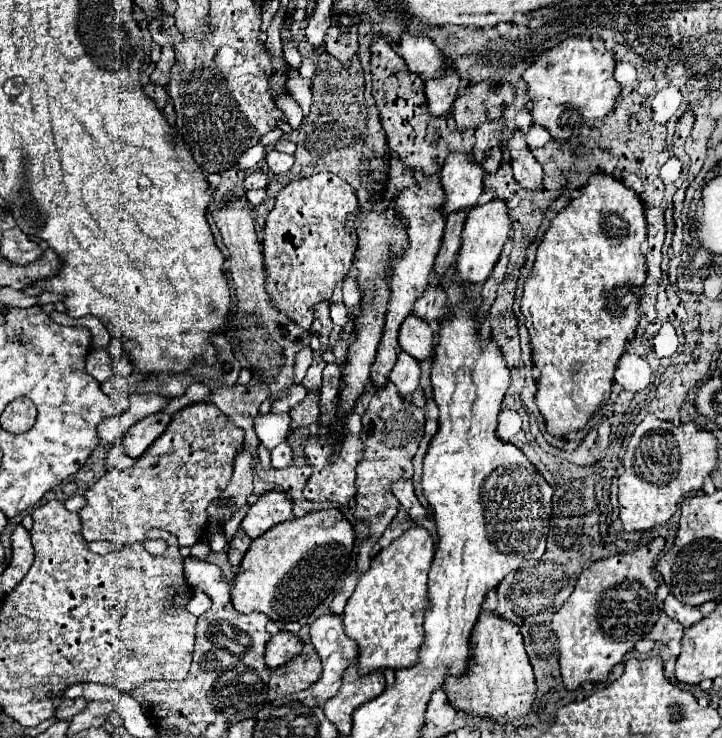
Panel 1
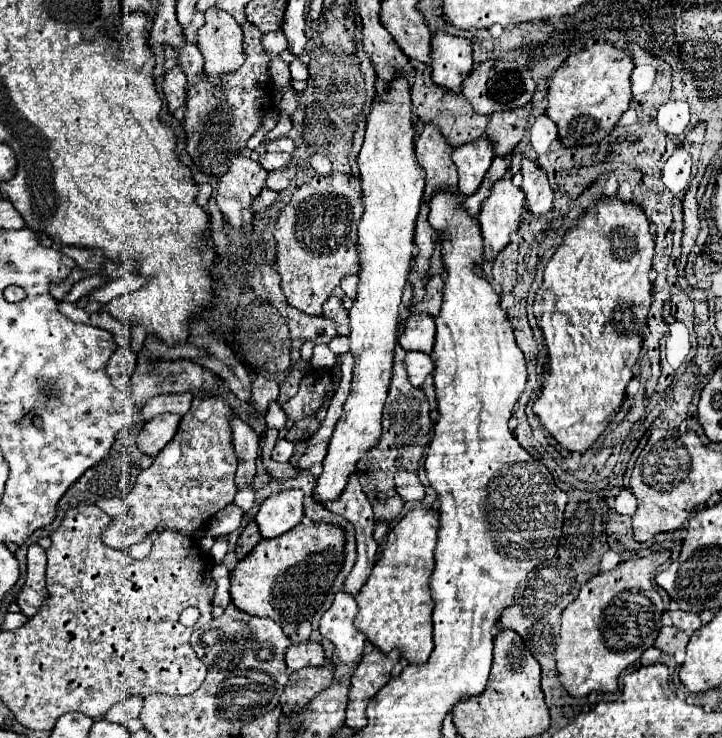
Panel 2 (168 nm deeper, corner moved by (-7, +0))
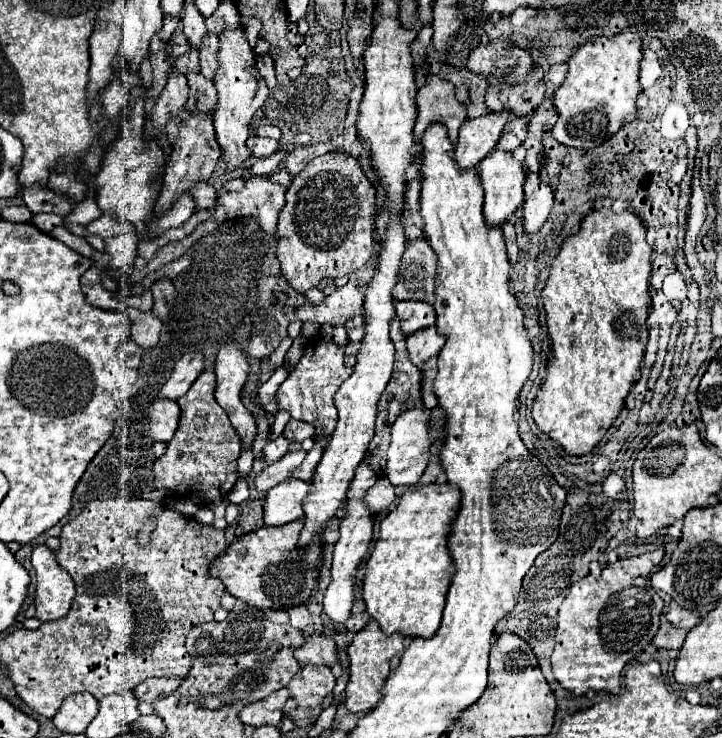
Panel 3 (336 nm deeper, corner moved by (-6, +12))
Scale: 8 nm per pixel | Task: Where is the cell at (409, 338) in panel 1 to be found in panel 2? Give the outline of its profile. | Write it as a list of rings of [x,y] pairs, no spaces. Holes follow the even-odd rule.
[[[411,312],[411,316],[405,320],[405,330],[399,336],[401,348],[431,354],[433,340],[435,340],[435,318],[429,314]]]

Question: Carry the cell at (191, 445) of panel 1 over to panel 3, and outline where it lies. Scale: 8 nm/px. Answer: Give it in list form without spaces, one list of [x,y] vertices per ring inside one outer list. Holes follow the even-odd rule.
[[[204,370],[190,390],[176,400],[182,408],[182,418],[174,438],[168,442],[166,454],[154,464],[156,488],[166,488],[172,492],[196,492],[192,498],[198,502],[210,502],[234,488],[238,480],[236,460],[240,456],[242,444],[228,420],[228,414],[214,400],[214,388],[214,372]]]

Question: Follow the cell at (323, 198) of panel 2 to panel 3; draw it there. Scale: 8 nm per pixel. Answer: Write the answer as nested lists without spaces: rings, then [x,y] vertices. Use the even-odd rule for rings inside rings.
[[[328,152],[312,160],[304,172],[292,178],[278,220],[278,260],[288,284],[304,294],[320,282],[362,268],[374,252],[374,216],[376,188],[364,176],[358,158]]]

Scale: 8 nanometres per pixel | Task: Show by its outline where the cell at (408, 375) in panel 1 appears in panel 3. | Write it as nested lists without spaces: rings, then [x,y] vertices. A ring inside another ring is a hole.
[[[436,326],[418,330],[410,336],[406,336],[406,344],[408,344],[408,352],[410,352],[410,360],[418,366],[422,362],[426,362],[430,356],[436,356],[442,346],[444,346],[444,336],[438,334]]]

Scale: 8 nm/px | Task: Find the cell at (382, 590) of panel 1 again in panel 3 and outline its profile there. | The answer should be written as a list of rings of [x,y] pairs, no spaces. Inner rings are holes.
[[[428,484],[422,488],[410,488],[400,496],[398,506],[382,520],[380,538],[366,562],[366,576],[362,582],[362,596],[368,614],[380,622],[384,634],[400,632],[404,636],[434,636],[446,604],[450,580],[454,576],[454,564],[448,552],[448,536],[452,520],[460,510],[460,488],[454,484]]]

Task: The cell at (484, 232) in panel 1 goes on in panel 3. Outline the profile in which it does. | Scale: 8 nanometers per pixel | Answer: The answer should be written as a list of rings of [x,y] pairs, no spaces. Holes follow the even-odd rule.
[[[492,150],[480,164],[480,184],[484,190],[484,218],[490,226],[500,226],[506,222],[516,208],[524,202],[524,180],[526,180],[526,170],[524,164],[518,162],[512,152],[502,152],[502,150]]]

